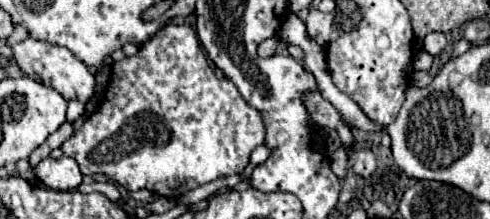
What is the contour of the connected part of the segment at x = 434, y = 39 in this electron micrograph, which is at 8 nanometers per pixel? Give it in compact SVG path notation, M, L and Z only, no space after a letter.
M431 32L431 34L427 34L427 36L423 38L423 48L425 48L431 56L439 54L439 52L445 48L445 44L447 44L445 36L441 36L441 34L437 34L437 32Z

